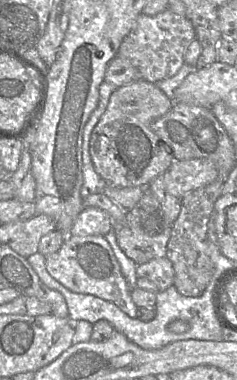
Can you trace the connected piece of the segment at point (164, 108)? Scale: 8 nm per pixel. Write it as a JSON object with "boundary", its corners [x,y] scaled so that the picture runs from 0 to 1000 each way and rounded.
{"boundary":[[[586,211],[574,216],[561,216],[553,221],[527,221],[502,232],[494,232],[464,253],[460,271],[451,276],[451,284],[443,295],[422,308],[409,329],[397,334],[384,363],[380,363],[380,384],[376,384],[376,400],[380,400],[380,418],[388,426],[388,434],[397,439],[401,453],[439,471],[439,476],[468,489],[485,492],[620,492],[641,474],[650,474],[658,466],[688,461],[722,437],[726,426],[734,424],[734,413],[726,408],[717,387],[688,374],[633,337],[637,324],[696,303],[730,279],[730,263],[713,261],[662,226],[662,221],[629,218],[603,211]]]}

